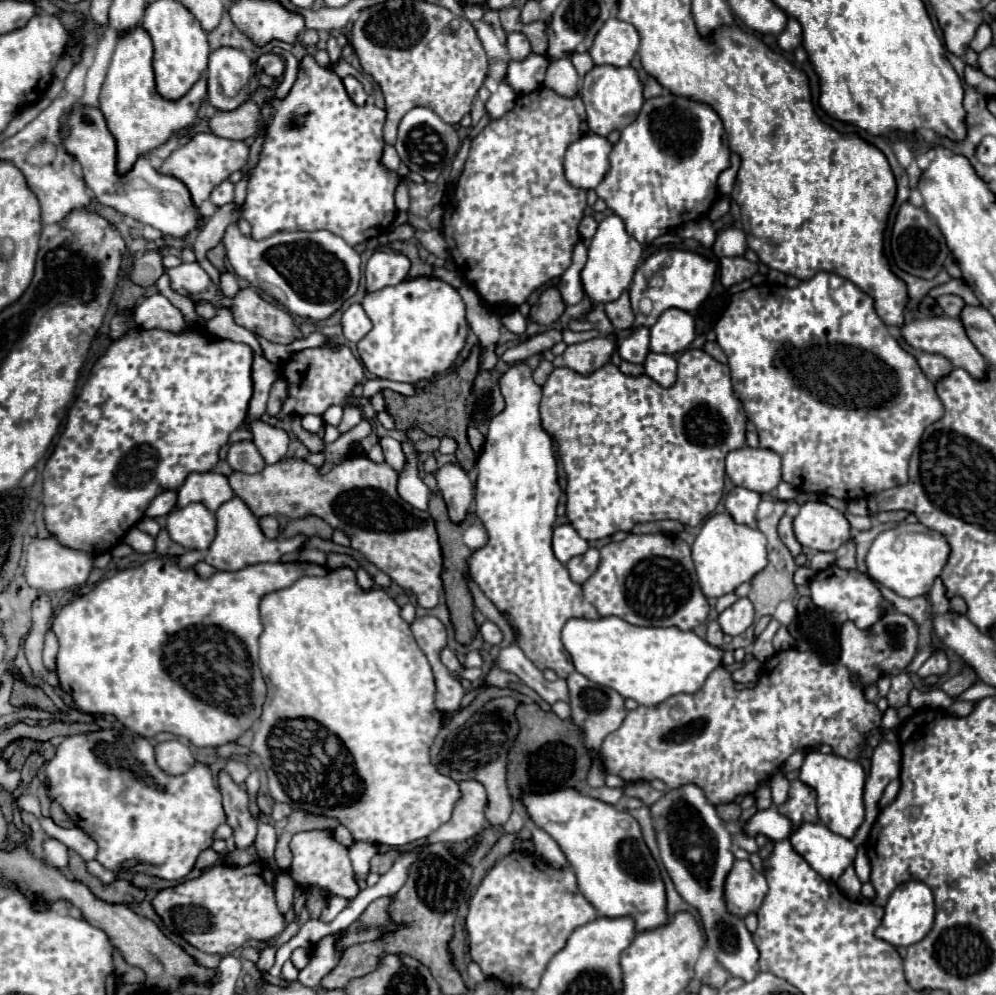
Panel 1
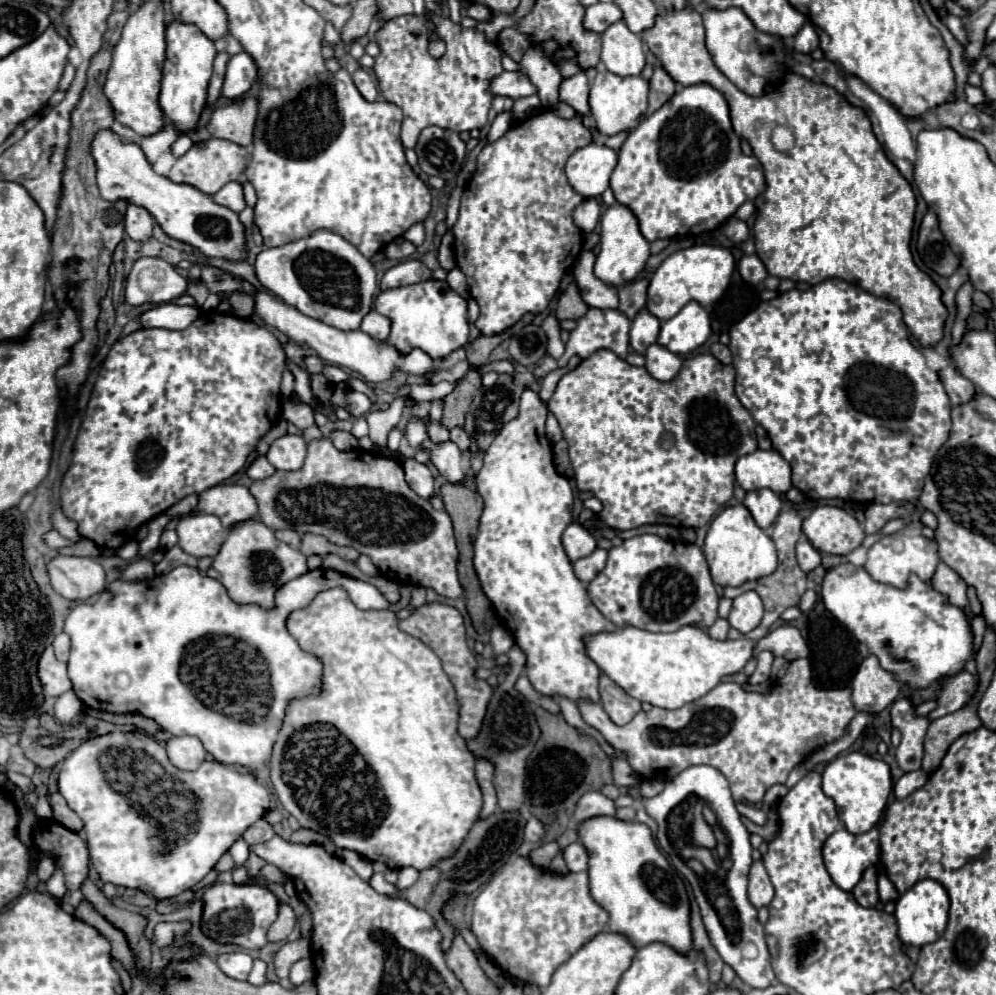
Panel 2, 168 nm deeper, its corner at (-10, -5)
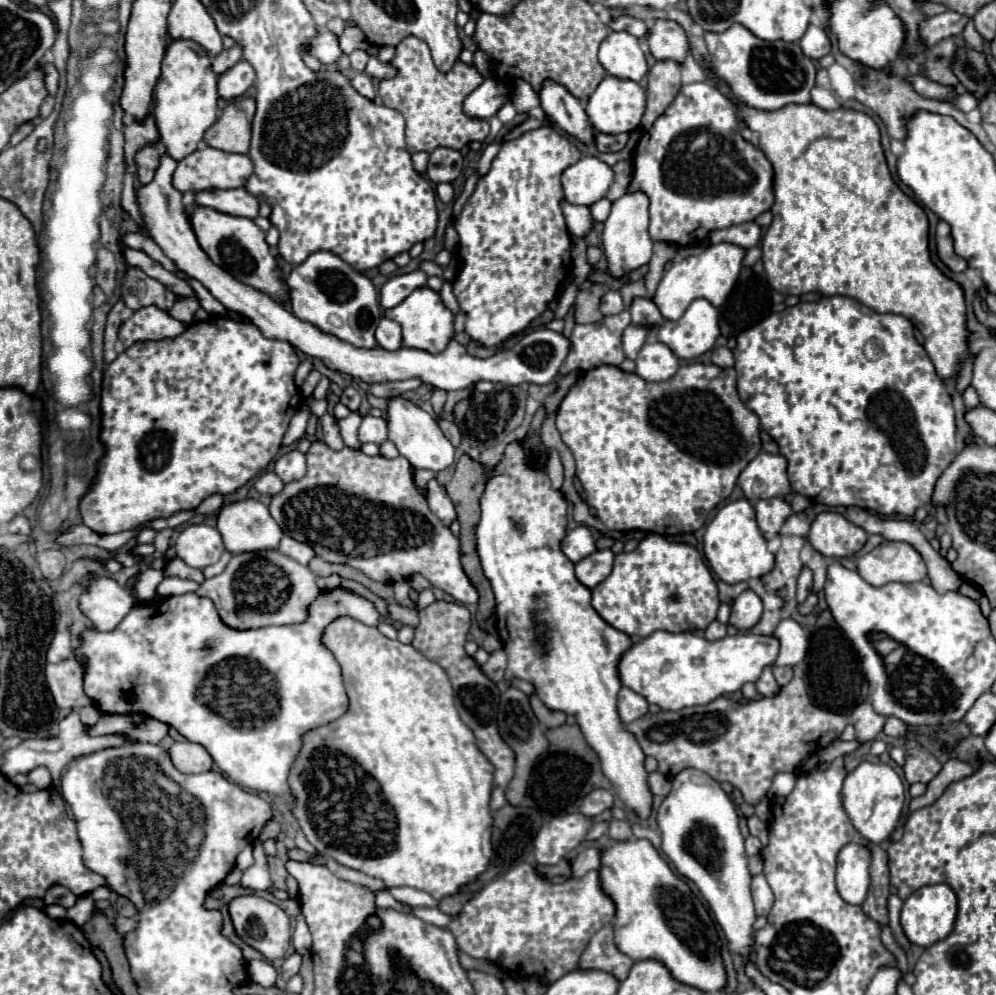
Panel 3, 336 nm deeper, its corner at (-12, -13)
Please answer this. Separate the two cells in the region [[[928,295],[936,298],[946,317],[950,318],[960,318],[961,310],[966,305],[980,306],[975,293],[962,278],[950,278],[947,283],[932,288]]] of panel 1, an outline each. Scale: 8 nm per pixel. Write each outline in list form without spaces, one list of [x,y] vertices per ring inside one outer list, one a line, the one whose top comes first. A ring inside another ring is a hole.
[[[950,278],[950,281],[947,283],[935,286],[928,292],[930,297],[935,298],[946,294],[958,295],[958,297],[965,300],[966,305],[980,306],[980,301],[977,300],[975,293],[973,293],[973,290],[970,289],[970,286],[965,281],[962,281],[962,278]]]
[[[946,294],[936,298],[946,317],[960,318],[961,310],[966,307],[965,300],[958,295]]]

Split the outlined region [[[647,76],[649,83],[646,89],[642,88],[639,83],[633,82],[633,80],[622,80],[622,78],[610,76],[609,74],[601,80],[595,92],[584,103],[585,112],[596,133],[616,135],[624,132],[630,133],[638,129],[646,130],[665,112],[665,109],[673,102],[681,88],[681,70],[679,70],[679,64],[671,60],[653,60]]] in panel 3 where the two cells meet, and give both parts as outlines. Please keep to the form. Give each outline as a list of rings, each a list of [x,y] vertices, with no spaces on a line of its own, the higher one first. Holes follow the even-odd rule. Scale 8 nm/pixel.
[[[653,60],[647,76],[649,83],[646,88],[646,110],[640,122],[641,130],[653,125],[681,88],[681,70],[677,62]]]
[[[607,74],[584,103],[584,109],[596,133],[609,135],[630,133],[641,129],[640,122],[646,110],[646,89],[633,80],[622,80]]]

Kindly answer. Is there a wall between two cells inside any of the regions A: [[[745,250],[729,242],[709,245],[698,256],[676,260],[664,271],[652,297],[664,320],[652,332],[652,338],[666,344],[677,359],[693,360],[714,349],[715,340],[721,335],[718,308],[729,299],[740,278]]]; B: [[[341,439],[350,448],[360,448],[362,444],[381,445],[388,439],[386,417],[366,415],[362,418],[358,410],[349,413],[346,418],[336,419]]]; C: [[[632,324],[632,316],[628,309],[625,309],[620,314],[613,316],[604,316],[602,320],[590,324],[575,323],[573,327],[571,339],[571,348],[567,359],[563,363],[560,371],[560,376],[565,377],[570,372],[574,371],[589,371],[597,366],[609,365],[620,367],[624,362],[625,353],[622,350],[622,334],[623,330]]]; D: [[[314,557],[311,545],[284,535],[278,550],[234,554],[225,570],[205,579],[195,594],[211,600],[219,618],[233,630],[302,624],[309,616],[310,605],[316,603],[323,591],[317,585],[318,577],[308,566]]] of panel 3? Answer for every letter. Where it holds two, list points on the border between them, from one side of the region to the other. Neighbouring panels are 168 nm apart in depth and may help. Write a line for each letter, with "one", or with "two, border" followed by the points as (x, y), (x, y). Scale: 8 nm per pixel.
A: two, border (718, 307), (704, 297), (697, 297), (677, 319), (664, 319)
B: two, border (362, 418), (356, 432), (356, 437), (361, 444)
C: one
D: two, border (277, 550), (292, 557), (307, 565)

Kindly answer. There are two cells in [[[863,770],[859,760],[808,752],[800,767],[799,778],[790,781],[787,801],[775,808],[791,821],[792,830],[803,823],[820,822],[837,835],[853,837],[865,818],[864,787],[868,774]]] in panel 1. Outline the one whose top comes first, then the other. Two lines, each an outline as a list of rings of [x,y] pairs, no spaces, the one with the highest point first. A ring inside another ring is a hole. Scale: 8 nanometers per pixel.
[[[808,752],[805,762],[800,767],[799,780],[816,791],[820,823],[842,837],[853,837],[865,818],[864,787],[868,774],[863,770],[859,760],[819,752]]]
[[[799,778],[790,781],[787,801],[782,805],[776,805],[775,808],[780,815],[791,821],[792,830],[796,830],[803,823],[820,822],[816,791]]]

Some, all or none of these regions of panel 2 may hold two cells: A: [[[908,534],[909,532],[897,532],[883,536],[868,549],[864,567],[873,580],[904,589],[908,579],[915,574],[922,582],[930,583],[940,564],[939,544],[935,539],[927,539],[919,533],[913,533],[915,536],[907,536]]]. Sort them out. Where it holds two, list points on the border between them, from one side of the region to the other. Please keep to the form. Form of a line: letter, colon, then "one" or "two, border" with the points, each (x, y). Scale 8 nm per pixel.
A: one

